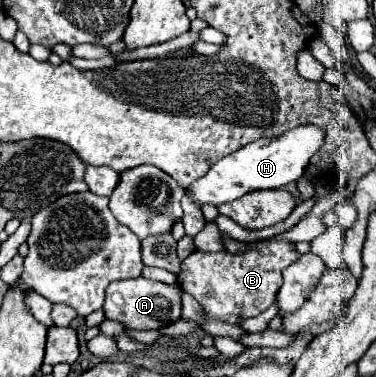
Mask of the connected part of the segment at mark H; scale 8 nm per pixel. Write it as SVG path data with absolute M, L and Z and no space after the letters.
M314 125L306 127L296 127L290 133L284 133L278 139L258 139L252 141L250 145L238 149L236 153L230 153L216 161L210 171L194 181L186 191L192 195L194 203L204 207L204 205L222 205L230 203L250 191L258 189L280 189L292 181L298 181L308 167L310 157L322 147L324 133L322 129L316 129Z

